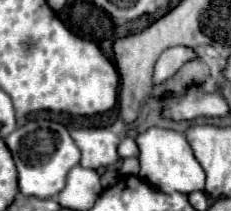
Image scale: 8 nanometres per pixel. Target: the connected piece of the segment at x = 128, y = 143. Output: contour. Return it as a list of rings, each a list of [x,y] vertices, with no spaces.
[[[125,137],[119,145],[119,155],[125,159],[125,157],[137,157],[137,145],[131,137]]]

